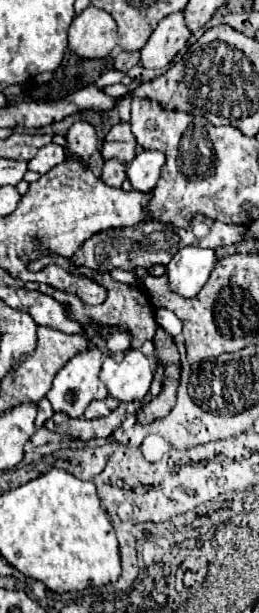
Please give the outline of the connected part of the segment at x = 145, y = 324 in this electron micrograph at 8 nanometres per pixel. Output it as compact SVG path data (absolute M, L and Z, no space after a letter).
M101 272L99 274L99 282L107 288L109 296L103 304L99 306L91 306L91 304L85 304L79 296L75 294L69 294L69 292L63 292L63 290L57 290L49 284L37 284L37 282L25 282L27 288L39 288L41 292L53 296L55 300L65 300L69 302L69 308L73 308L73 320L81 320L81 324L85 324L85 338L87 340L97 340L97 346L107 354L105 350L105 338L107 338L107 330L105 328L117 328L117 330L125 330L131 334L131 346L133 348L141 348L141 344L145 340L151 340L155 336L155 330L157 330L157 322L155 322L155 306L151 304L151 300L145 296L145 292L141 290L141 300L137 298L139 296L139 288L137 286L129 286L129 284L123 284L123 282L117 282L111 278L111 274L107 272Z

